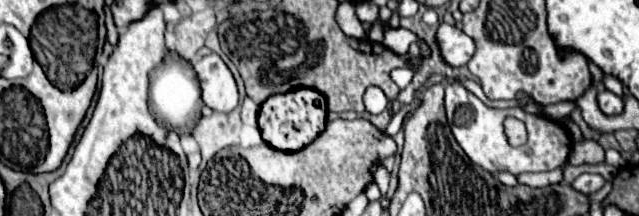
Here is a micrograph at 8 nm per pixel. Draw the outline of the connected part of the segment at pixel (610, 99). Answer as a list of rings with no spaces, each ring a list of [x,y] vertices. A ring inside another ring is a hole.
[[[603,90],[603,92],[597,94],[597,104],[599,104],[601,112],[607,114],[607,116],[623,112],[623,100],[617,94],[609,92],[609,90]]]

